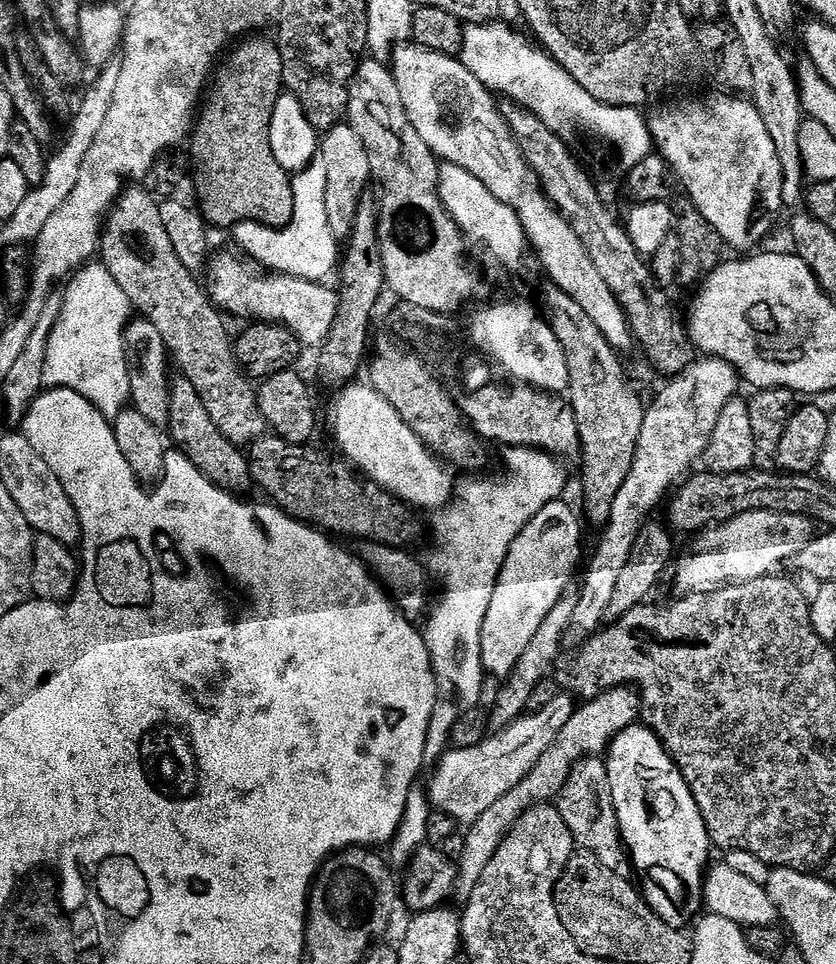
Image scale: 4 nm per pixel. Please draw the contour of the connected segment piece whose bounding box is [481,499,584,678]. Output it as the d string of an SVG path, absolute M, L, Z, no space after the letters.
M563 499L552 500L514 538L508 547L508 557L497 578L496 589L490 601L489 612L485 616L484 630L481 633L481 658L485 673L489 677L507 678L516 668L516 663L526 653L527 647L538 634L543 620L554 606L563 598L565 592L573 587L572 579L576 576L576 567L580 564L580 555L584 552L584 532L580 529L580 520L570 505Z

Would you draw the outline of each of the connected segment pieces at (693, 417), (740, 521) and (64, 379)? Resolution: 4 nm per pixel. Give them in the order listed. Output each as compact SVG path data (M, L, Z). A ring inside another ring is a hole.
M707 357L666 383L668 385L657 394L652 404L647 405L631 472L613 503L609 532L599 544L584 588L579 591L571 625L574 632L591 635L601 629L602 620L607 617L609 604L613 601L619 575L629 561L637 536L668 490L670 492L682 484L698 466L697 462L705 457L718 426L717 420L708 418L710 414L722 417L725 407L737 397L738 382L740 375L732 364Z
M748 511L740 514L730 523L717 525L703 533L696 548L698 552L692 552L677 561L678 576L676 578L676 593L679 597L693 596L694 594L710 594L730 583L744 583L748 580L757 580L758 577L775 573L782 562L795 559L814 538L815 523L807 516L782 514L772 511Z
M103 262L85 264L75 276L71 277L70 283L64 290L64 310L50 336L48 354L42 358L43 383L49 389L68 388L72 392L77 392L79 396L87 398L99 412L103 412L109 418L115 418L129 407L132 395L133 373L128 370L130 352L126 347L126 333L130 328L128 315L134 312L133 301L126 298L122 286L114 282L110 270Z

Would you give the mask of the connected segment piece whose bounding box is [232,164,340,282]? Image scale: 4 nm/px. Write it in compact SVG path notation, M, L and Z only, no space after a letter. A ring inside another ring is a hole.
M312 164L293 177L295 190L295 214L291 216L290 226L280 230L268 228L266 224L252 221L237 225L232 235L249 251L249 255L262 259L265 269L285 276L302 277L317 282L329 279L330 272L340 260L340 246L336 244L335 231L331 226L327 209L328 179L323 165Z

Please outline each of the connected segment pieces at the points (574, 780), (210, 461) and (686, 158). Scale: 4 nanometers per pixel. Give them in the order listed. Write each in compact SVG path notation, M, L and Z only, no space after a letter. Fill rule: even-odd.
M582 752L576 756L564 776L562 789L554 800L555 807L563 816L563 820L577 833L584 833L593 855L603 862L604 866L617 869L620 854L623 855L624 845L618 825L618 809L613 802L613 790L607 786L607 759L597 752Z
M183 376L177 378L171 381L170 389L171 410L168 432L171 441L173 438L176 442L175 447L183 452L187 459L216 487L233 494L244 494L244 491L251 489L254 484L247 455L239 447L230 443L218 430L194 384Z
M718 95L684 100L681 104L665 103L661 112L647 117L648 128L659 155L673 173L680 175L687 197L721 235L725 245L737 248L737 253L748 254L761 243L760 232L764 228L775 229L781 223L777 216L768 216L768 204L776 208L776 200L786 200L783 168L753 101L743 95ZM752 200L756 200L756 228L748 228Z

